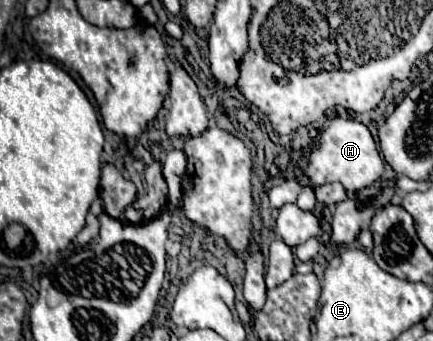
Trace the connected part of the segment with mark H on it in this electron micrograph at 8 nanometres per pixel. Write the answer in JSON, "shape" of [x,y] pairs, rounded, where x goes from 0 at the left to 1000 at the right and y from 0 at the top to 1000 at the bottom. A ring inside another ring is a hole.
{"shape":[[[776,343],[762,361],[762,372],[739,390],[739,425],[721,437],[702,513],[716,525],[721,548],[781,531],[794,543],[799,560],[813,566],[813,560],[855,548],[864,531],[873,531],[887,513],[887,466],[878,460],[868,419],[859,408],[859,390],[841,361]]]}

